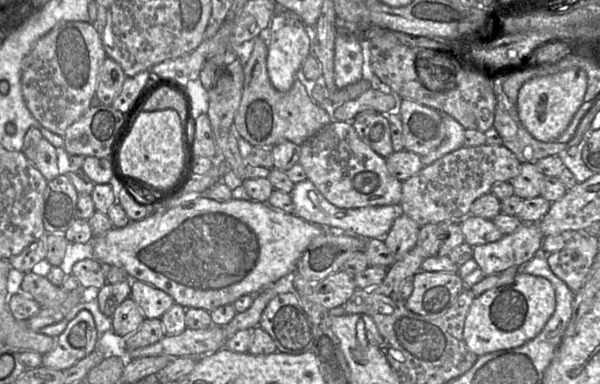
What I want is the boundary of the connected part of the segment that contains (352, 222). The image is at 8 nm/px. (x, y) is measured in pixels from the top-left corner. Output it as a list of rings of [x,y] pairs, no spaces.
[[[309,180],[295,184],[290,196],[294,205],[296,216],[303,220],[318,225],[324,231],[337,231],[353,233],[364,238],[380,238],[385,242],[385,236],[389,232],[395,218],[401,213],[400,205],[377,205],[360,208],[339,208],[330,203]]]

